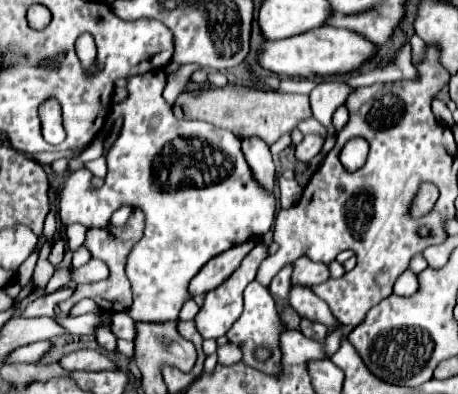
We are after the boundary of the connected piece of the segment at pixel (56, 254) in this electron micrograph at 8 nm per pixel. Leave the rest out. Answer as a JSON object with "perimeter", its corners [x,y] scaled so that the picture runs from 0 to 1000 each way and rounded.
{"perimeter":[[[124,604],[120,619],[116,619],[116,629],[111,629],[111,650],[107,650],[111,670],[124,675],[129,660],[138,660],[138,645],[142,645],[142,614],[138,614],[138,604]]]}

